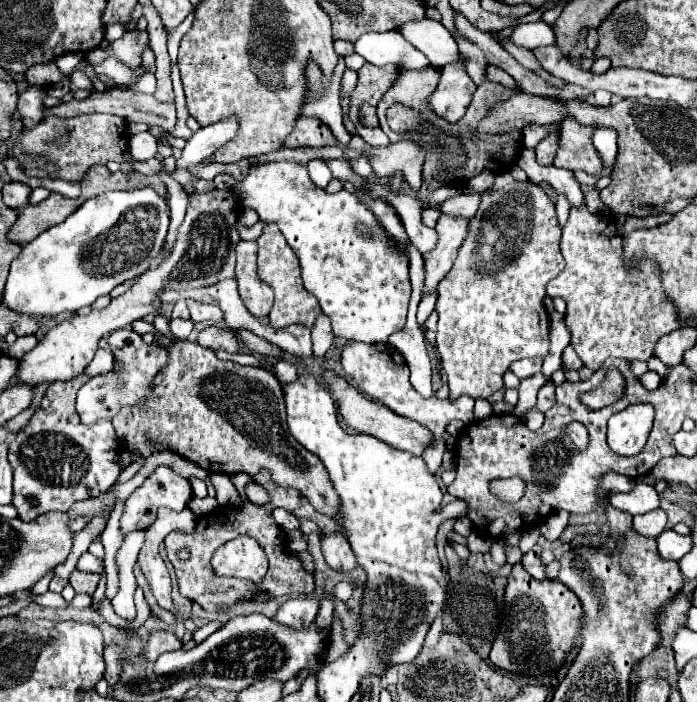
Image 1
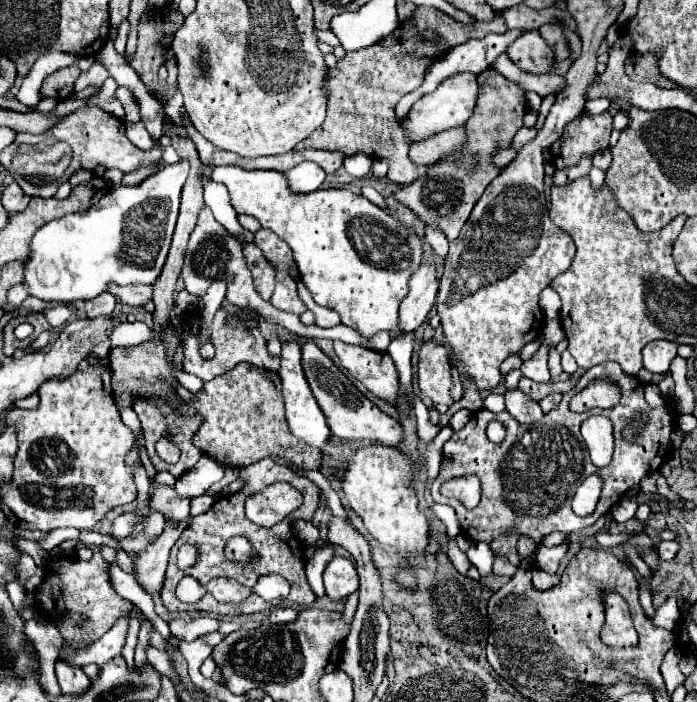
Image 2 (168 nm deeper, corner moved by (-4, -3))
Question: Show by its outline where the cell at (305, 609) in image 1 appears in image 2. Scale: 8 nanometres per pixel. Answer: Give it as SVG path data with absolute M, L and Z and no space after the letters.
M280 606L280 608L276 608L276 610L272 610L272 612L268 614L268 620L270 620L270 622L292 622L292 618L294 618L296 614L298 614L296 610L286 608L286 606Z

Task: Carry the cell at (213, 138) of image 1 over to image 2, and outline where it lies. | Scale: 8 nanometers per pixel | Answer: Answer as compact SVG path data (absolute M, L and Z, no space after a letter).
M184 160L164 164L138 186L108 190L84 214L68 214L44 224L34 234L30 258L24 264L24 284L30 296L64 304L90 300L106 292L110 282L118 286L154 284L168 256L188 168Z

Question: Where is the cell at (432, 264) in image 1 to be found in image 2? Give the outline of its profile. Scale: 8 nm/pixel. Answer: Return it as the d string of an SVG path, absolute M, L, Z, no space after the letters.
M428 260L420 264L416 274L412 274L408 282L410 290L406 298L400 302L400 314L398 314L400 332L412 332L426 320L438 294L438 270L440 262Z

